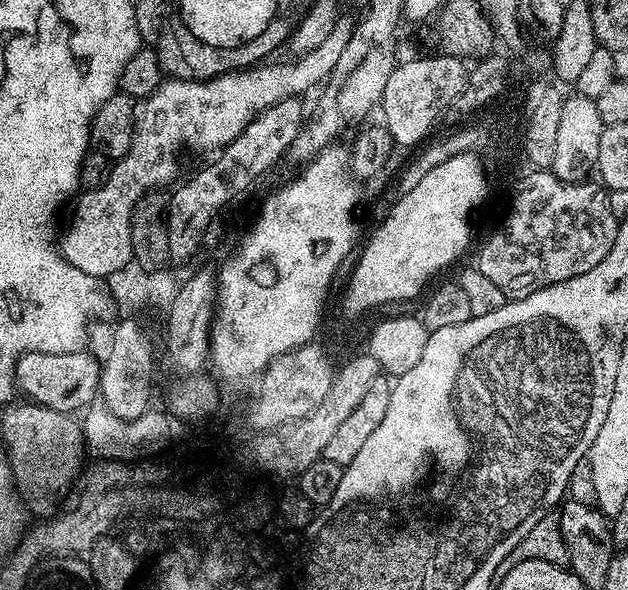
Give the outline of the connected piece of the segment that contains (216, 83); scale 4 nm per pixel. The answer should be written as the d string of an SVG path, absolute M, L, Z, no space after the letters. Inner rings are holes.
M341 16L334 31L326 35L319 47L289 60L289 65L260 63L250 69L223 73L221 77L161 83L139 102L136 134L128 154L113 164L116 166L101 185L75 198L76 206L72 209L68 230L61 235L60 241L58 237L58 252L78 267L78 271L86 271L91 277L107 279L112 272L118 271L120 249L131 250L131 217L135 205L147 193L163 190L163 185L171 186L181 176L180 152L183 149L193 149L196 153L204 153L207 149L219 151L266 107L287 97L300 97L307 89L324 83L342 57L353 24L352 17Z

